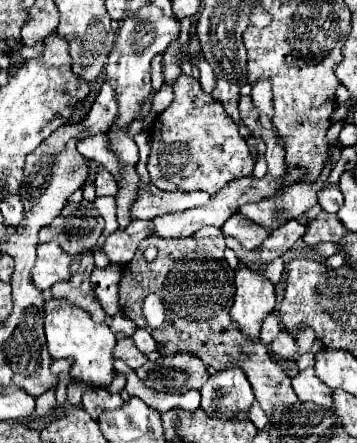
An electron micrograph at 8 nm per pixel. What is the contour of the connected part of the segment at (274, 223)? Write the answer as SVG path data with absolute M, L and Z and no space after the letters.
M334 147L334 151L328 151L328 159L326 159L326 167L322 171L322 175L318 177L318 181L314 185L294 185L294 187L288 187L286 191L270 197L270 199L264 199L264 201L258 201L258 203L248 203L248 205L242 205L236 215L240 213L242 217L274 231L278 229L280 225L284 225L284 221L290 221L290 219L296 219L300 217L302 213L306 213L308 209L312 209L318 199L316 199L316 191L322 189L322 185L326 185L328 181L328 173L332 171L332 167L336 165L338 157L340 157L340 147Z

